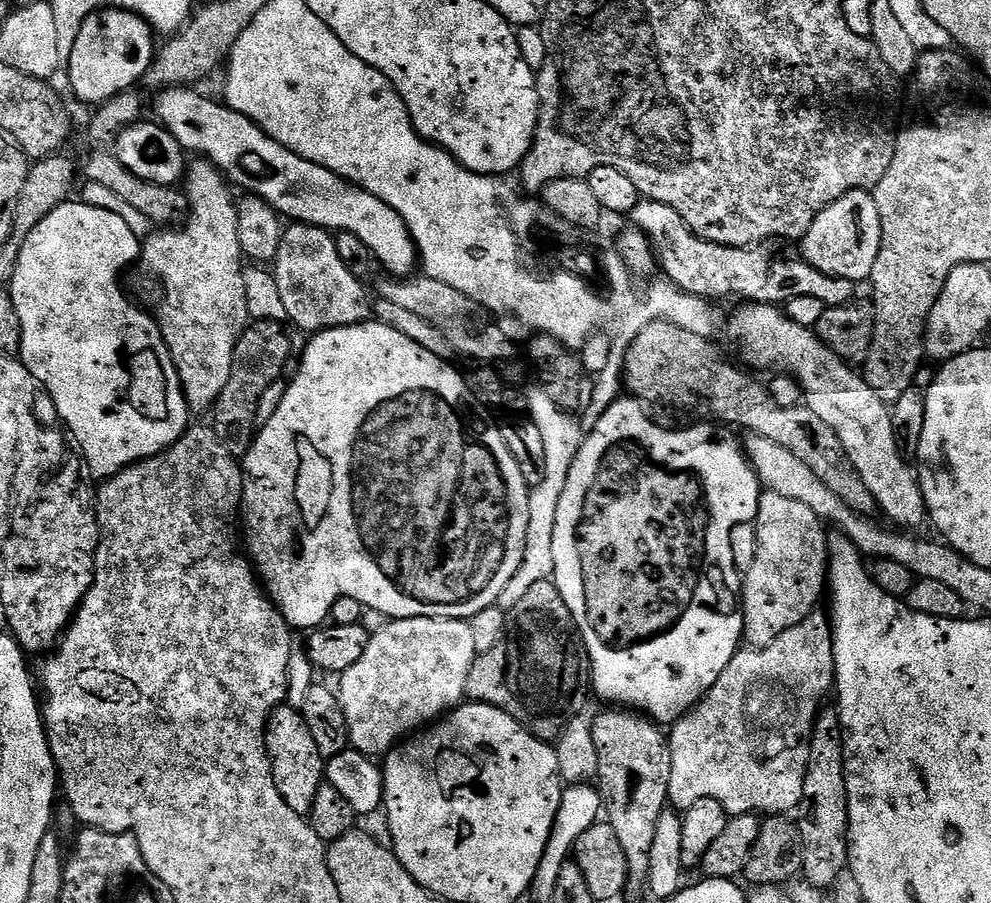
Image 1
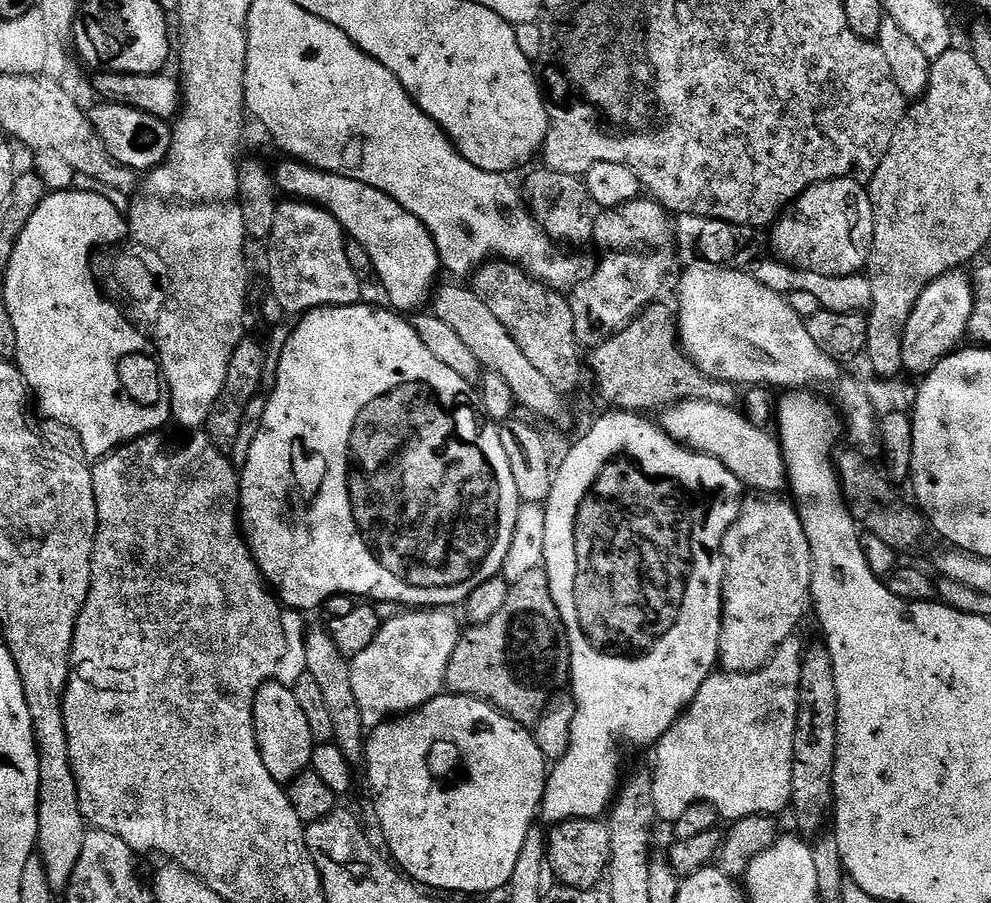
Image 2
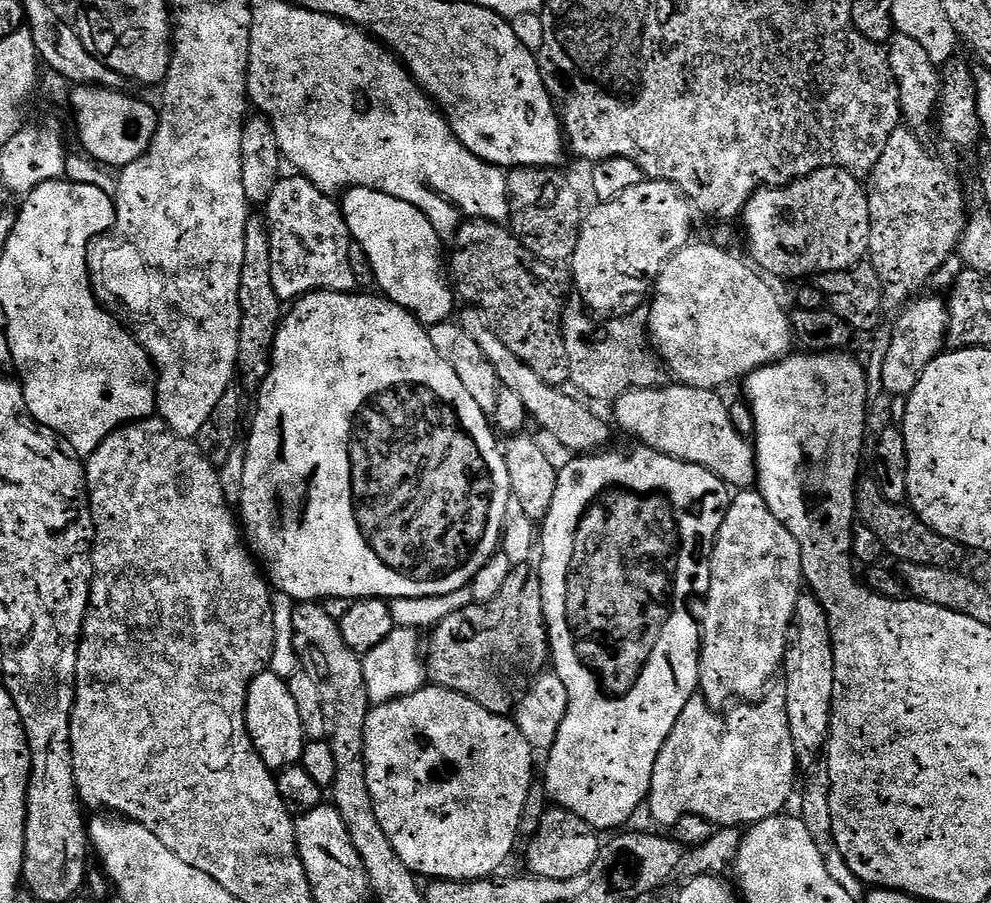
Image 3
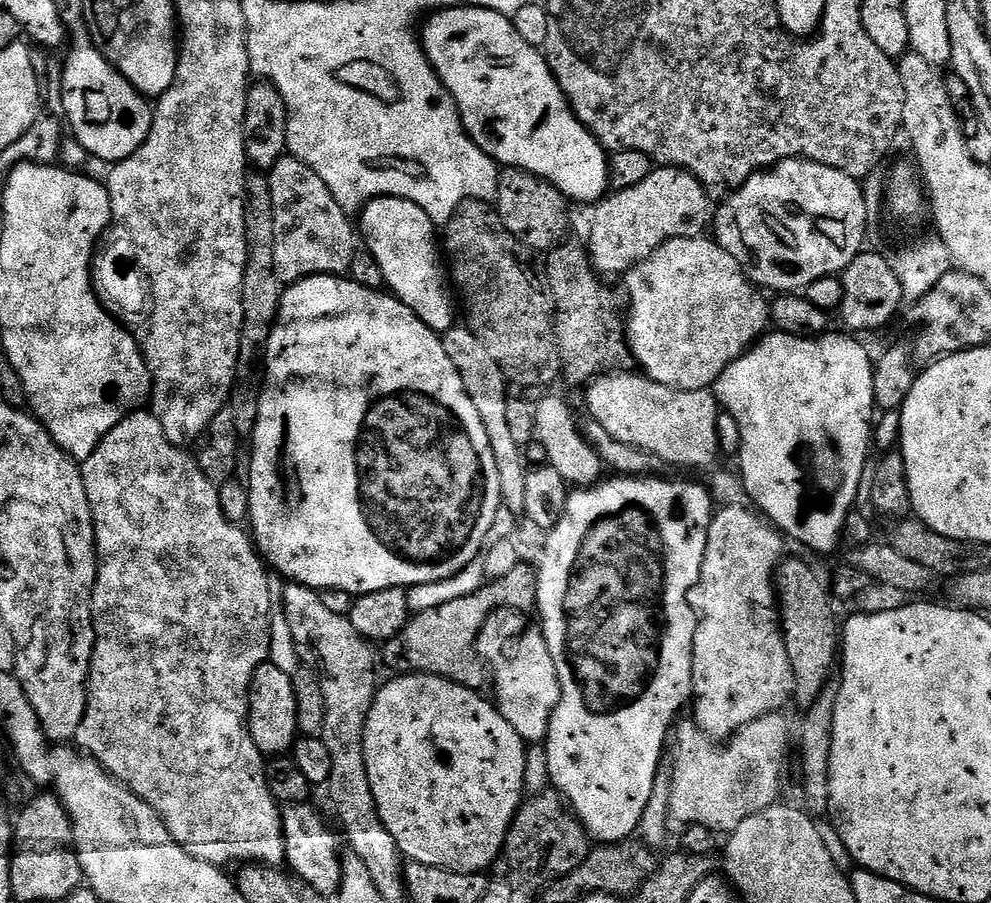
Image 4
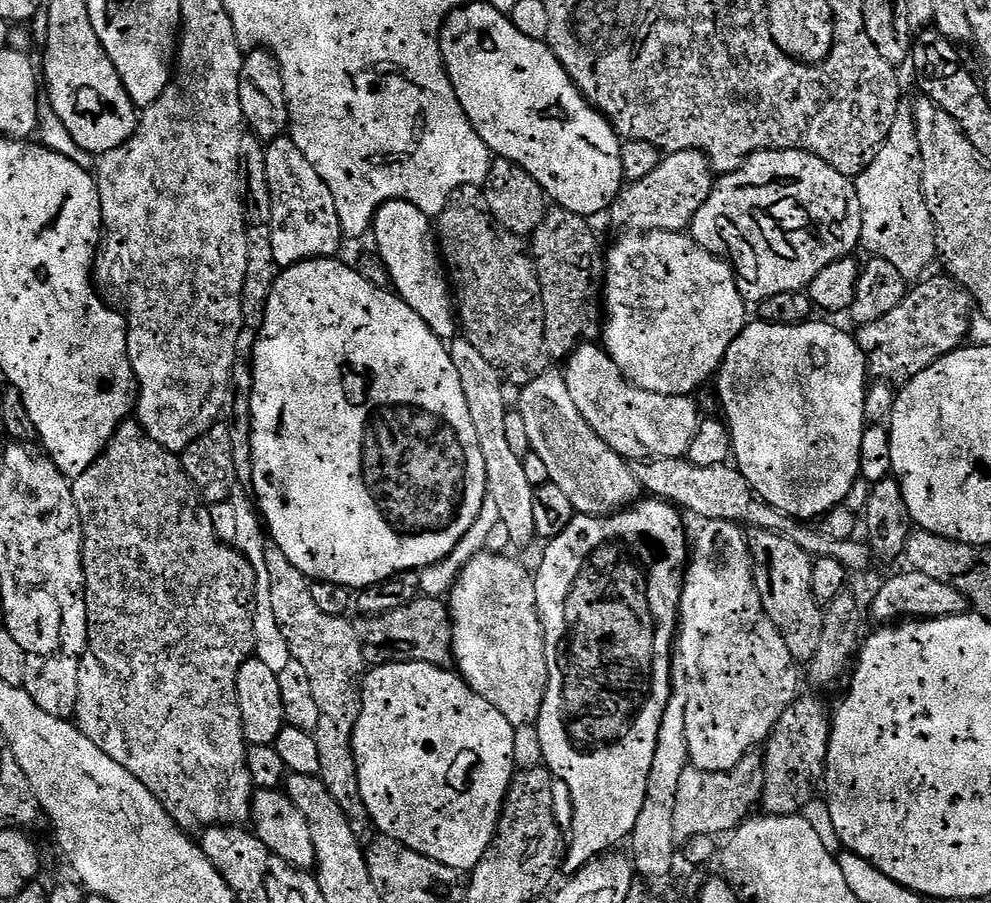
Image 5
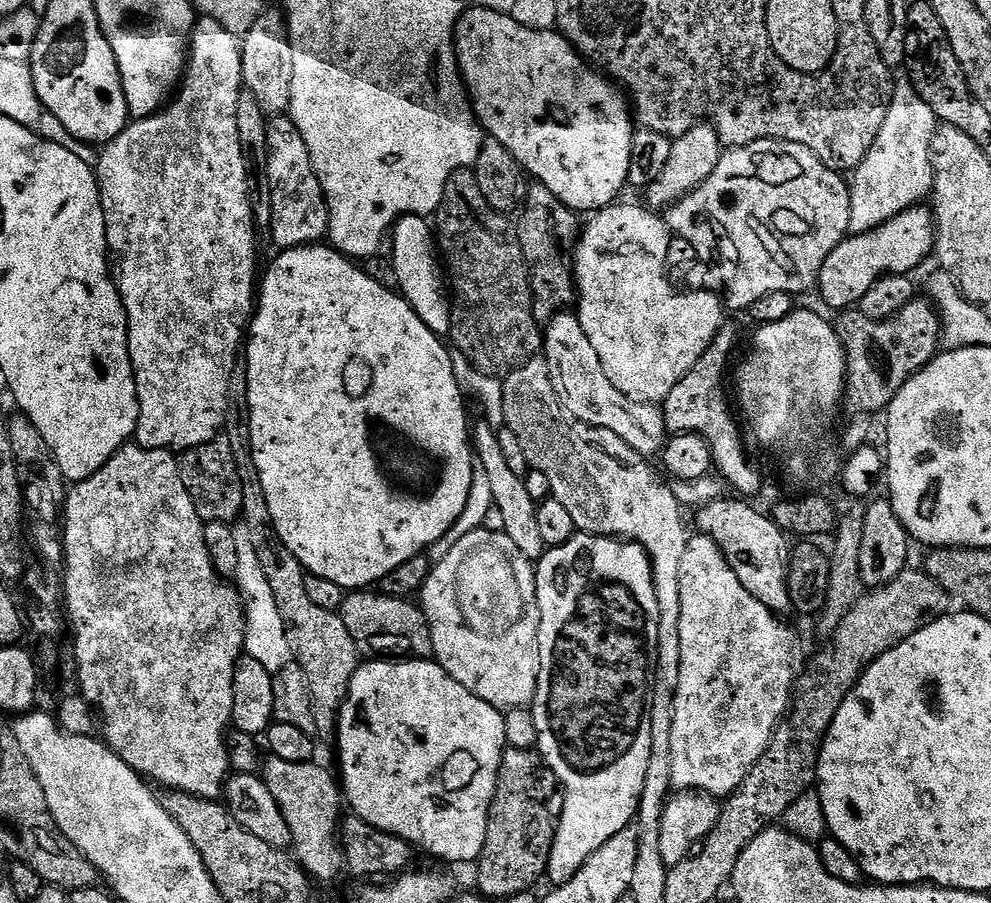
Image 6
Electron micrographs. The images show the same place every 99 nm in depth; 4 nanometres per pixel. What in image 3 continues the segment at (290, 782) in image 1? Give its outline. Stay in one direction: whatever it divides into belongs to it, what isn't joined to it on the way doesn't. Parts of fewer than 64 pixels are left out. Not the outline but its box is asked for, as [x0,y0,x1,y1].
[246,670,306,770]

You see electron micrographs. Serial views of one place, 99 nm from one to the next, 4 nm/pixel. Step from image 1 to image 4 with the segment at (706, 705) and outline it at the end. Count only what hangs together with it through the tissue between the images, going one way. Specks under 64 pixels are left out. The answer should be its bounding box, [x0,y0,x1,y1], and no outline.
[669,714,788,834]

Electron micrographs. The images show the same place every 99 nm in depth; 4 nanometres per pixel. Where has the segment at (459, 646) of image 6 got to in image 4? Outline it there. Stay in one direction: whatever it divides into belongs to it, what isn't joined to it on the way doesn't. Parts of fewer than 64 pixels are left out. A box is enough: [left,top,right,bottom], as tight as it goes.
[476,610,561,744]

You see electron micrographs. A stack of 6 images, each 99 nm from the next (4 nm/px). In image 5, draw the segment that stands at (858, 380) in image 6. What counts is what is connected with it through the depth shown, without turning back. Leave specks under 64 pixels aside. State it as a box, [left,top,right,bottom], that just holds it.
[855,275,974,386]

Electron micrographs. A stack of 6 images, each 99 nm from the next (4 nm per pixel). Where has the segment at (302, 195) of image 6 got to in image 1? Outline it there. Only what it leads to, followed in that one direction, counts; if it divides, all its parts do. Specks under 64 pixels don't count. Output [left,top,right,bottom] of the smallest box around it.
[274,223,374,334]

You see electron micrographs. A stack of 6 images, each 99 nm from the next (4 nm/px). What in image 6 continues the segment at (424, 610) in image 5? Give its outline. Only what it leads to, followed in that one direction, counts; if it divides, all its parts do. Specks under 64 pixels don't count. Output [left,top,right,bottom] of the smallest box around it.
[338,590,432,660]

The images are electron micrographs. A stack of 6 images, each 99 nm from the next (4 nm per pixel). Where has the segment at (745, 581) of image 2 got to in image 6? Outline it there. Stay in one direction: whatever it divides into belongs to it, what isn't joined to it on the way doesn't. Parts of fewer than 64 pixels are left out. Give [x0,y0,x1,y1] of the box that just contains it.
[670,534,806,798]

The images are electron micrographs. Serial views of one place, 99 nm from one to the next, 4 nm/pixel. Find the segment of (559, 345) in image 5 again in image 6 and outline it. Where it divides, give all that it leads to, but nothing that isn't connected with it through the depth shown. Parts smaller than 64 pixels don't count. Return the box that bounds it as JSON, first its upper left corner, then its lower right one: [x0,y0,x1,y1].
[516,182,582,326]

